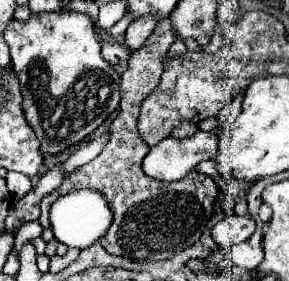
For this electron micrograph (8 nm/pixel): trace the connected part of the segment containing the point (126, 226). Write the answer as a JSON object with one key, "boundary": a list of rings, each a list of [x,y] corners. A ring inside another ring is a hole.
{"boundary":[[[162,18],[144,46],[134,52],[126,72],[122,74],[120,112],[110,124],[108,144],[92,162],[68,174],[58,190],[44,196],[40,204],[42,214],[38,218],[42,228],[50,228],[50,206],[60,196],[82,188],[94,188],[102,196],[106,196],[106,200],[110,200],[114,210],[114,220],[108,232],[98,240],[114,256],[124,256],[136,262],[168,260],[200,240],[204,224],[212,216],[214,200],[220,192],[218,184],[202,172],[192,172],[178,182],[158,182],[142,172],[142,158],[148,154],[150,146],[146,146],[138,132],[140,106],[142,100],[150,94],[150,86],[158,86],[162,76],[162,58],[166,56],[174,40],[176,30],[170,24],[170,18]]]}

